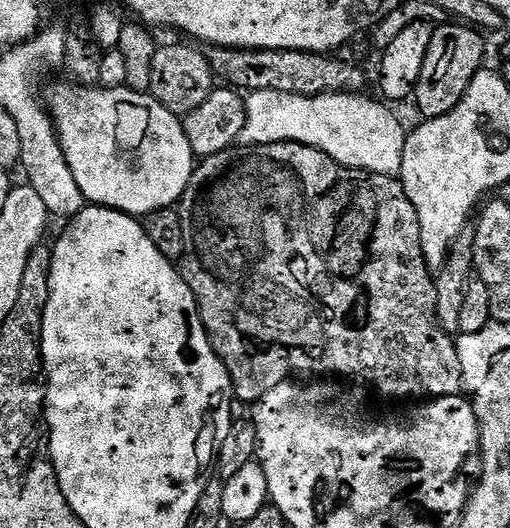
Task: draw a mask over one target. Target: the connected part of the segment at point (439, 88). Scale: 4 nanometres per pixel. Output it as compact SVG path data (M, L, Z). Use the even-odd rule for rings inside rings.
M445 21L433 30L430 49L426 49L426 61L422 61L422 73L414 92L416 107L424 119L442 117L450 113L458 101L462 101L466 89L470 89L470 81L474 81L474 77L485 66L483 37L477 28L459 21Z

